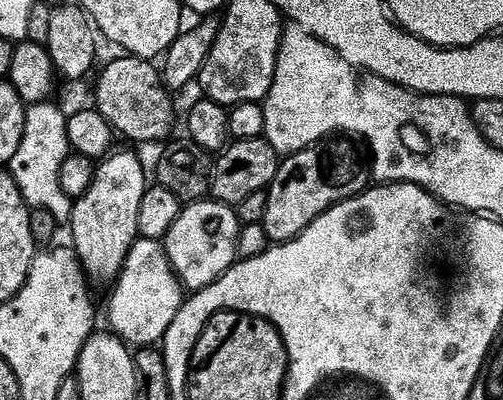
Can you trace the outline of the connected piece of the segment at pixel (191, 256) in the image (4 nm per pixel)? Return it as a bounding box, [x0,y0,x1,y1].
[165,201,241,293]

